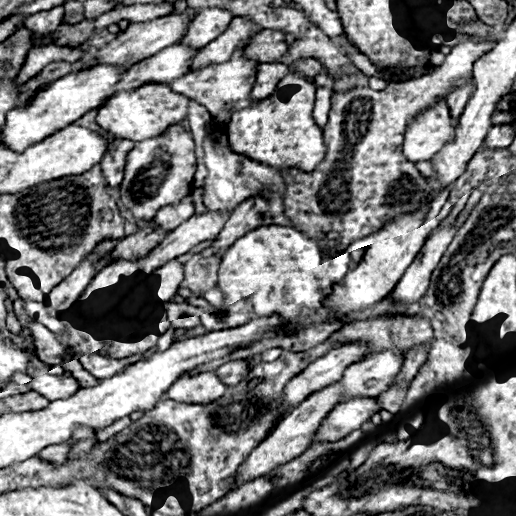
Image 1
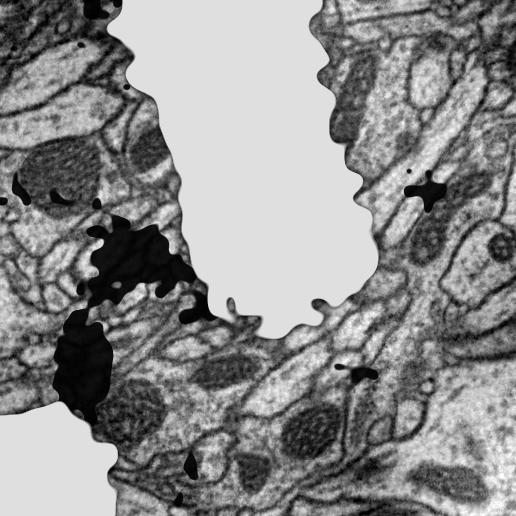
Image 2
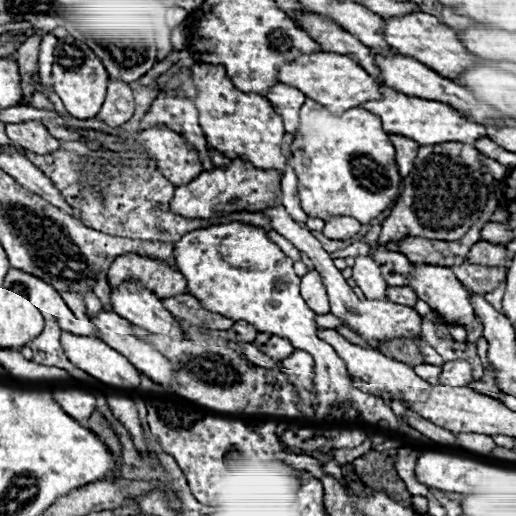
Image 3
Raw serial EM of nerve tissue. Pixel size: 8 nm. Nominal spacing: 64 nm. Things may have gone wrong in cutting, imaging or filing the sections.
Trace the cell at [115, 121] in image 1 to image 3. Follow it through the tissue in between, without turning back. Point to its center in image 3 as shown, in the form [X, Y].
[335, 82]

